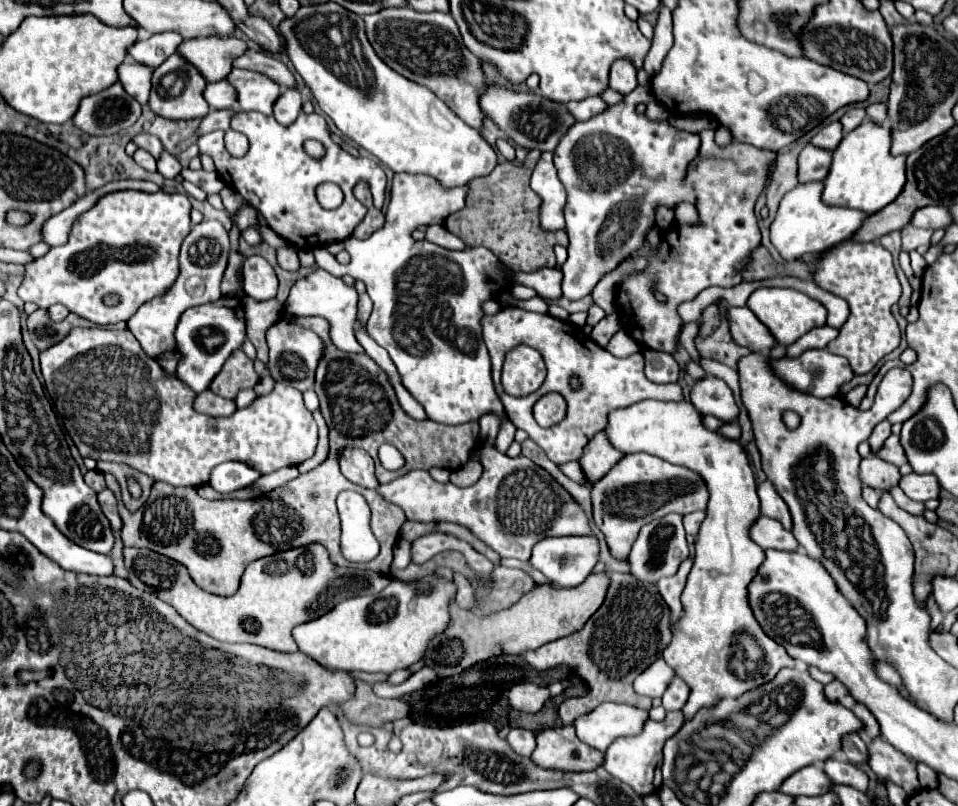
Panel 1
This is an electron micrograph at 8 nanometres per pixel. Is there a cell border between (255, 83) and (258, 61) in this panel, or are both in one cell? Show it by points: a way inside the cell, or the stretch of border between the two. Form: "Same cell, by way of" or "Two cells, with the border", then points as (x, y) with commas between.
Two cells, with the border (233, 69), (248, 69), (254, 72), (262, 73), (264, 76), (270, 78), (270, 80), (276, 82), (276, 84), (279, 84), (283, 89)

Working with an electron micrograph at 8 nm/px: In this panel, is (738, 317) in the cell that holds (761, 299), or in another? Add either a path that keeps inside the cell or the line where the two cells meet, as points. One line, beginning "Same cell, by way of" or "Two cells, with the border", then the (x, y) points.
Two cells, with the border (747, 306), (758, 317), (758, 320), (768, 327), (777, 344)

